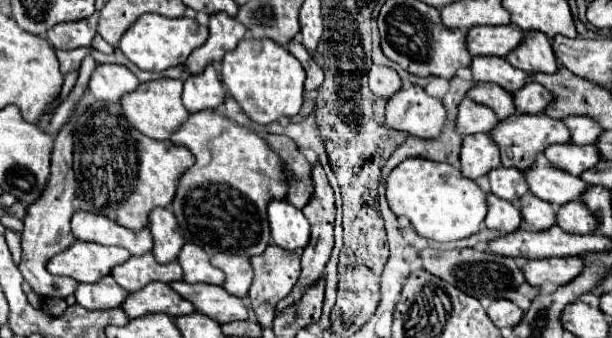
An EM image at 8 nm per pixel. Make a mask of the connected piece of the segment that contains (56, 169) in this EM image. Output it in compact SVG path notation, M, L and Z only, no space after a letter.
M77 110L75 116L71 118L71 122L57 134L55 138L55 150L51 156L51 176L49 182L43 190L43 194L27 206L27 212L23 216L23 258L19 264L19 270L25 278L25 282L29 282L29 286L33 288L33 292L43 298L67 298L69 294L75 292L77 282L73 278L67 276L53 276L51 272L47 272L45 268L45 260L49 260L49 256L55 256L57 252L65 250L65 246L69 246L75 236L71 234L71 226L69 220L73 216L73 212L77 210L73 204L73 196L75 196L75 176L73 176L73 122L75 118L81 114L83 110Z

